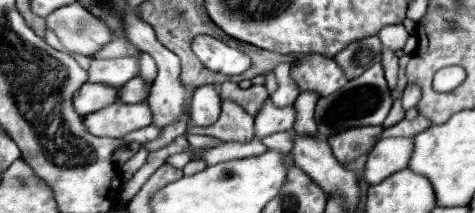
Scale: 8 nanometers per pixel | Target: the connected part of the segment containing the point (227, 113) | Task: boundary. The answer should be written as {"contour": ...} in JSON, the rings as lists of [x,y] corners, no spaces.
{"contour":[[[220,98],[222,102],[222,114],[216,124],[208,128],[196,128],[188,126],[188,132],[192,134],[206,134],[214,136],[218,140],[236,140],[236,142],[248,142],[254,136],[254,118],[236,102],[230,102],[226,98]]]}

